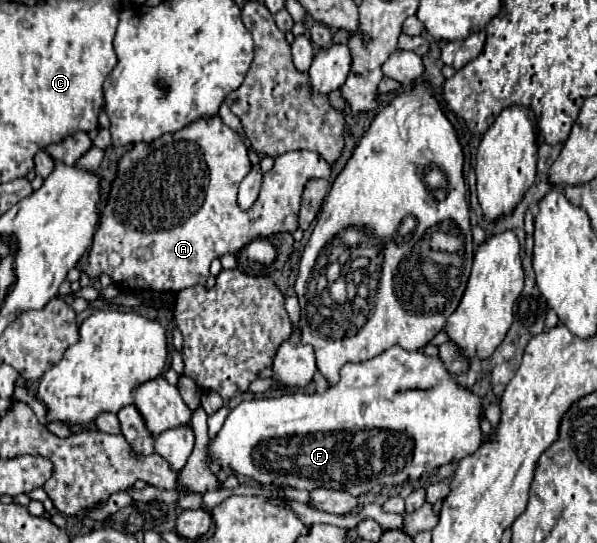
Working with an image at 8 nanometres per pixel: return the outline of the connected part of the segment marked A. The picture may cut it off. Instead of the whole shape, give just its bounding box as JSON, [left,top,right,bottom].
[84,114,330,294]

